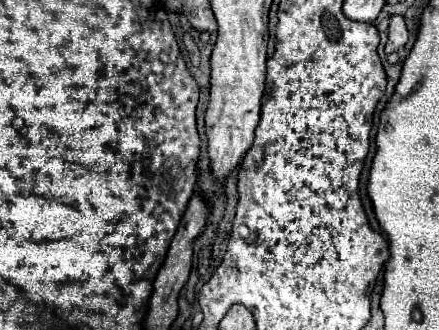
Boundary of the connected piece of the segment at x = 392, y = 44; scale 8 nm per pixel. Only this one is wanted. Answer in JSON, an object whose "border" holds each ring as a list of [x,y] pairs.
{"border":[[[391,16],[389,18],[389,30],[387,30],[387,44],[385,44],[385,52],[391,54],[399,48],[405,46],[409,38],[409,30],[403,22],[403,16]]]}

